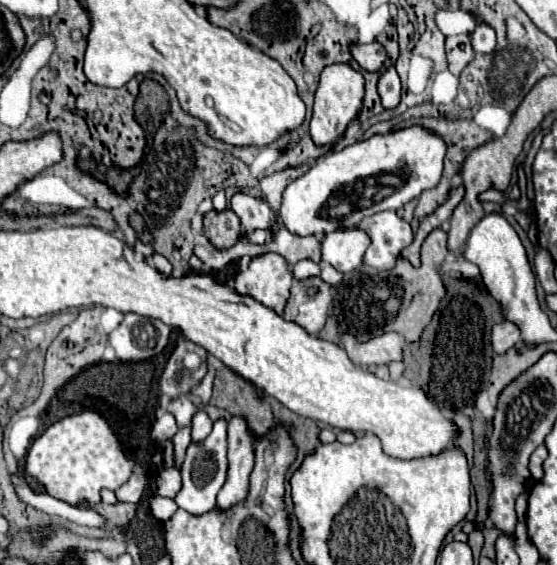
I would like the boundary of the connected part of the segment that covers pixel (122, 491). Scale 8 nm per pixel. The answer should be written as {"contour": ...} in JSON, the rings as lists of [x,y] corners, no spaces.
{"contour":[[[135,467],[135,473],[131,475],[131,479],[123,487],[119,487],[115,491],[117,501],[119,503],[139,503],[145,485],[147,485],[147,477],[145,477],[143,469],[141,467]]]}

